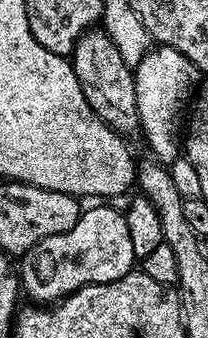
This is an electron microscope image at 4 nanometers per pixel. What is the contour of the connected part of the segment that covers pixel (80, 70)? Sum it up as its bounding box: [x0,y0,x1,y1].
[70,27,141,137]

